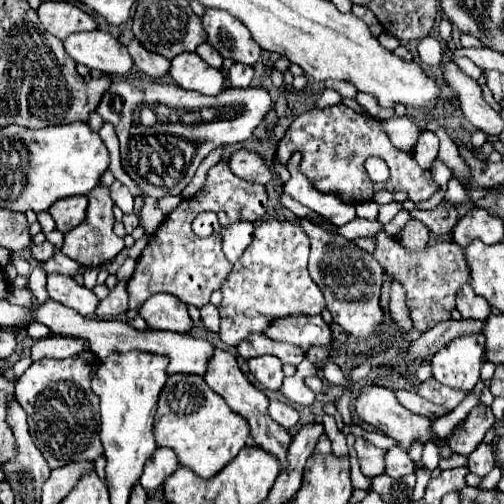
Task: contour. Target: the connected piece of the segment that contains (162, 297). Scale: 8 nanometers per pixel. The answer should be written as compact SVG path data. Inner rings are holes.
M165 292L151 296L141 308L139 314L153 330L171 330L171 332L187 332L191 328L191 318L187 314L187 306L177 300L177 296L169 296Z

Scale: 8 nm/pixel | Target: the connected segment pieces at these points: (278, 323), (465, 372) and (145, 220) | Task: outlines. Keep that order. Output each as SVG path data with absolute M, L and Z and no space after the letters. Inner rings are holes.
M319 314L279 318L265 330L265 334L277 342L297 344L303 352L307 352L313 346L329 348L333 342L329 324Z
M467 334L451 340L433 356L433 378L459 390L473 390L479 380L485 336Z
M147 198L147 200L145 200L145 204L143 204L139 216L141 216L141 224L143 224L147 236L153 236L153 232L157 232L157 228L159 228L159 226L163 224L163 220L165 220L165 214L155 206L155 200L153 200L153 198Z

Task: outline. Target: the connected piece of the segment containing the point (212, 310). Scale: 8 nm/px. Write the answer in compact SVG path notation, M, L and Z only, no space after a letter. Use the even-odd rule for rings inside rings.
M205 304L201 308L201 320L203 320L203 324L205 324L207 330L219 332L219 312L217 312L217 306Z

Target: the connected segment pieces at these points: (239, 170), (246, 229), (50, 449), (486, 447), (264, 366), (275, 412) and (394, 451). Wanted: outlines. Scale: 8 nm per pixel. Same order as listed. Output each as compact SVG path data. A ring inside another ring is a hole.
M247 148L235 150L229 158L229 168L235 176L247 180L247 182L259 182L259 184L267 184L273 180L273 174L269 172L269 168L265 166L263 158Z
M237 222L237 224L231 224L229 228L221 230L221 236L223 236L223 254L225 254L225 258L231 264L239 260L243 250L253 240L253 230L255 228L253 228L251 222Z
M83 350L73 358L45 358L33 362L25 374L15 382L15 398L27 412L29 434L41 450L49 468L59 468L71 462L95 460L103 456L103 446L99 438L101 418L99 418L99 400L91 390L91 378L99 368L97 356Z
M479 444L469 456L467 456L467 466L473 474L477 476L487 476L491 468L495 466L495 456L493 456L493 446L491 444Z
M257 356L249 360L249 372L267 390L279 390L283 382L283 364L277 356Z
M271 400L271 404L269 404L269 414L271 414L271 418L273 418L277 424L281 424L285 430L291 430L291 428L297 424L297 420L299 420L299 412L297 412L293 406L283 404L283 402L277 402L277 400Z
M397 446L387 450L385 460L387 460L385 474L389 474L391 478L401 478L401 476L415 472L415 462L411 460L409 452L401 452L401 448L397 448Z

